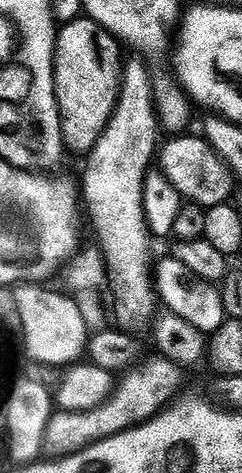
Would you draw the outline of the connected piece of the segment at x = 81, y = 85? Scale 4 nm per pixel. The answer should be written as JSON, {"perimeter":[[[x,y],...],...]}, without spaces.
{"perimeter":[[[91,20],[65,25],[59,31],[56,39],[56,101],[60,104],[64,144],[71,153],[73,150],[81,156],[91,154],[116,111],[122,73],[120,50],[122,46],[118,39]]]}

